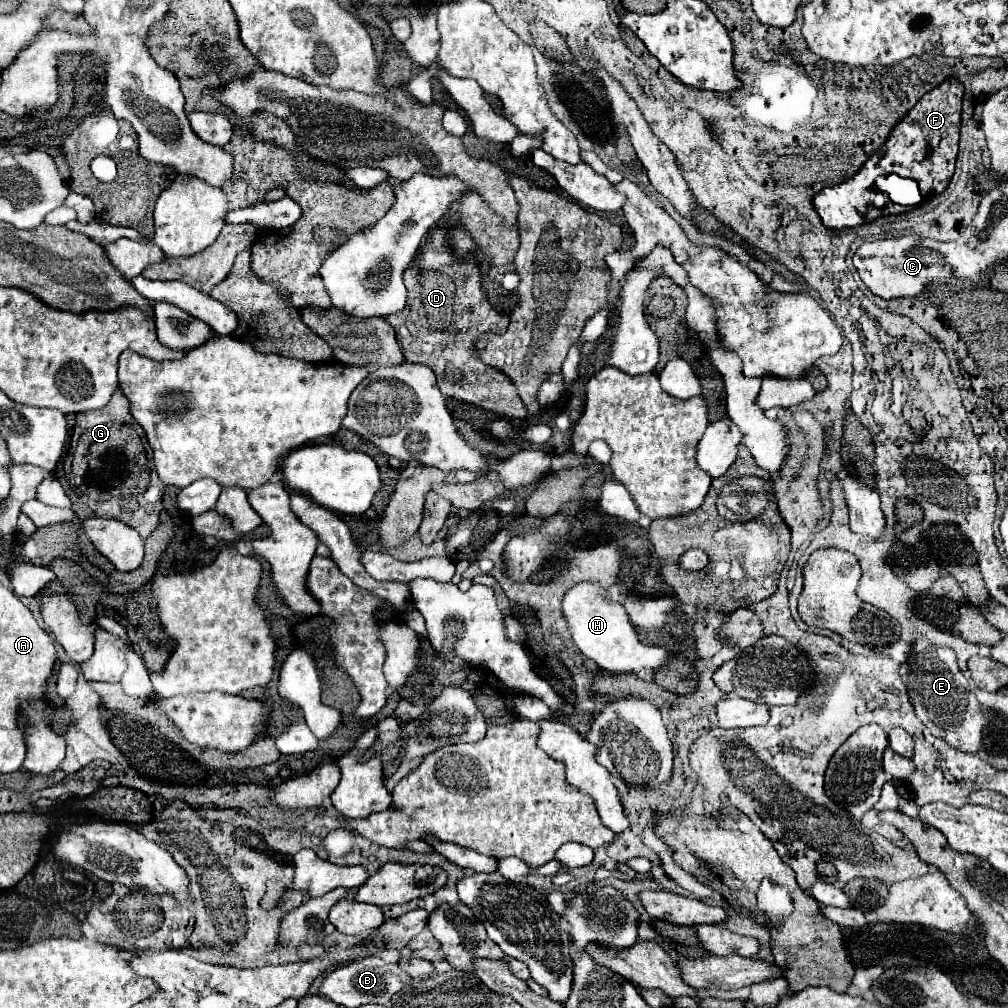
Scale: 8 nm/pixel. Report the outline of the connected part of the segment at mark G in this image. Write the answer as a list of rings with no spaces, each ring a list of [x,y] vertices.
[[[120,389],[114,391],[106,407],[76,415],[68,455],[64,457],[64,473],[70,487],[90,505],[94,515],[120,519],[134,527],[144,539],[156,529],[162,511],[164,483],[154,471],[146,435],[132,419],[128,399]]]

